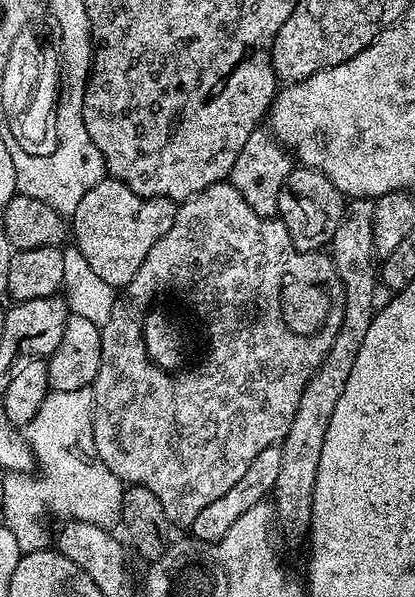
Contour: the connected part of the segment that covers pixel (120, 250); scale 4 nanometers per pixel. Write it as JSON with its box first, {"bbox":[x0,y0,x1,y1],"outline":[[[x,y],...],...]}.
{"bbox":[72,178,164,286],"outline":[[[103,178],[96,186],[92,186],[92,190],[88,190],[88,194],[84,194],[84,198],[80,200],[80,206],[74,211],[72,236],[76,238],[74,239],[76,245],[91,263],[95,274],[109,286],[115,286],[115,284],[127,286],[133,283],[141,263],[148,258],[152,246],[156,246],[156,242],[163,234],[164,224],[154,220],[154,212],[146,204],[149,203],[143,197],[136,195],[128,185],[113,178]]]}

